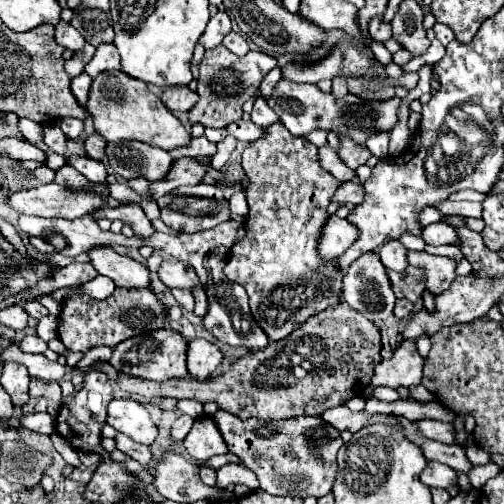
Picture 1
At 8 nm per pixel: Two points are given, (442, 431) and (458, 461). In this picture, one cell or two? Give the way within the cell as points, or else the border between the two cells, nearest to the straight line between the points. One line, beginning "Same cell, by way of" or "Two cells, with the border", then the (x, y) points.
Two cells, with the border (416, 423), (420, 433), (423, 433), (425, 438), (448, 445), (456, 444)

